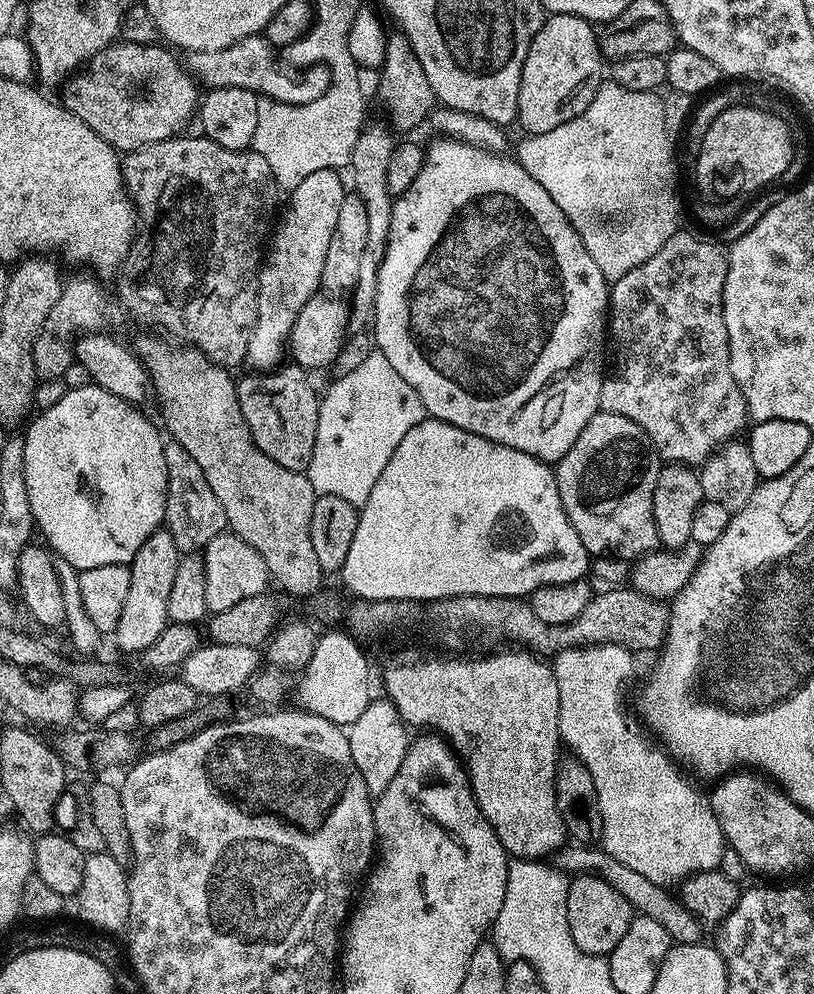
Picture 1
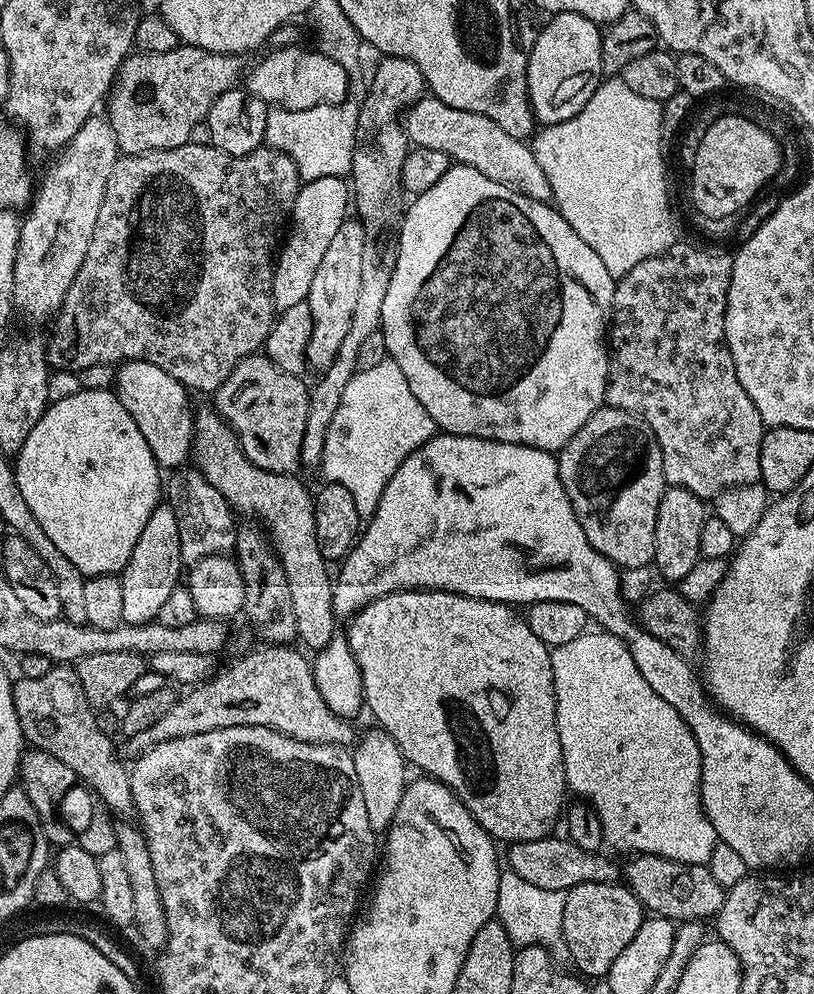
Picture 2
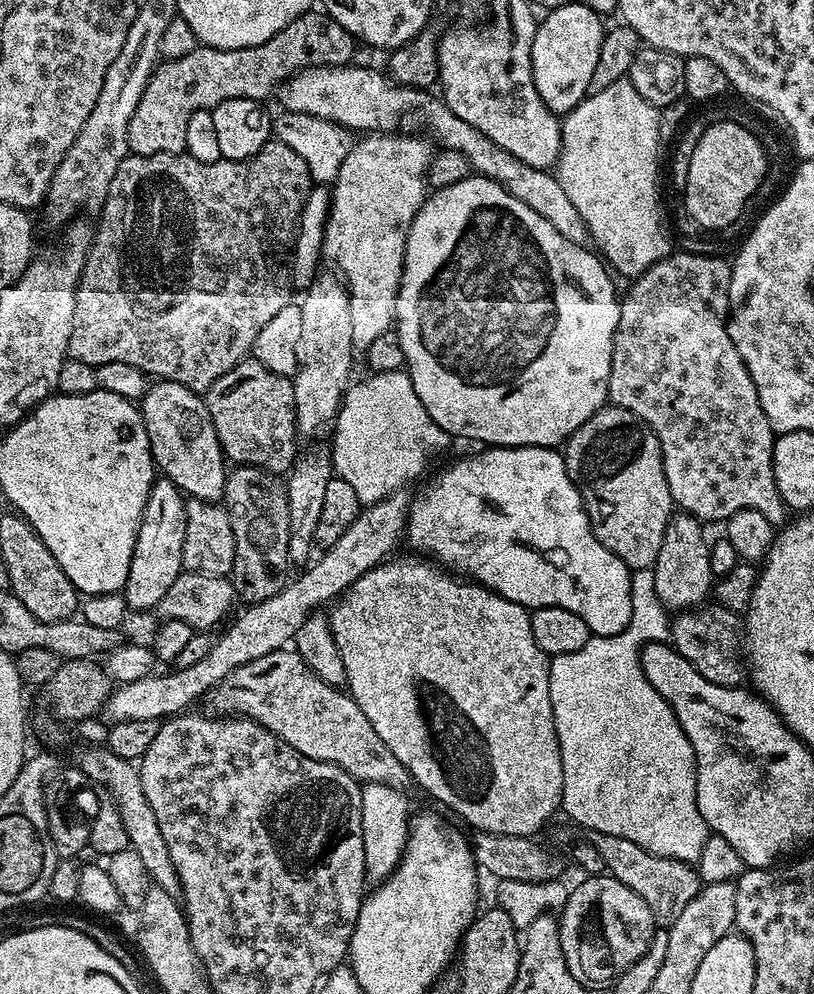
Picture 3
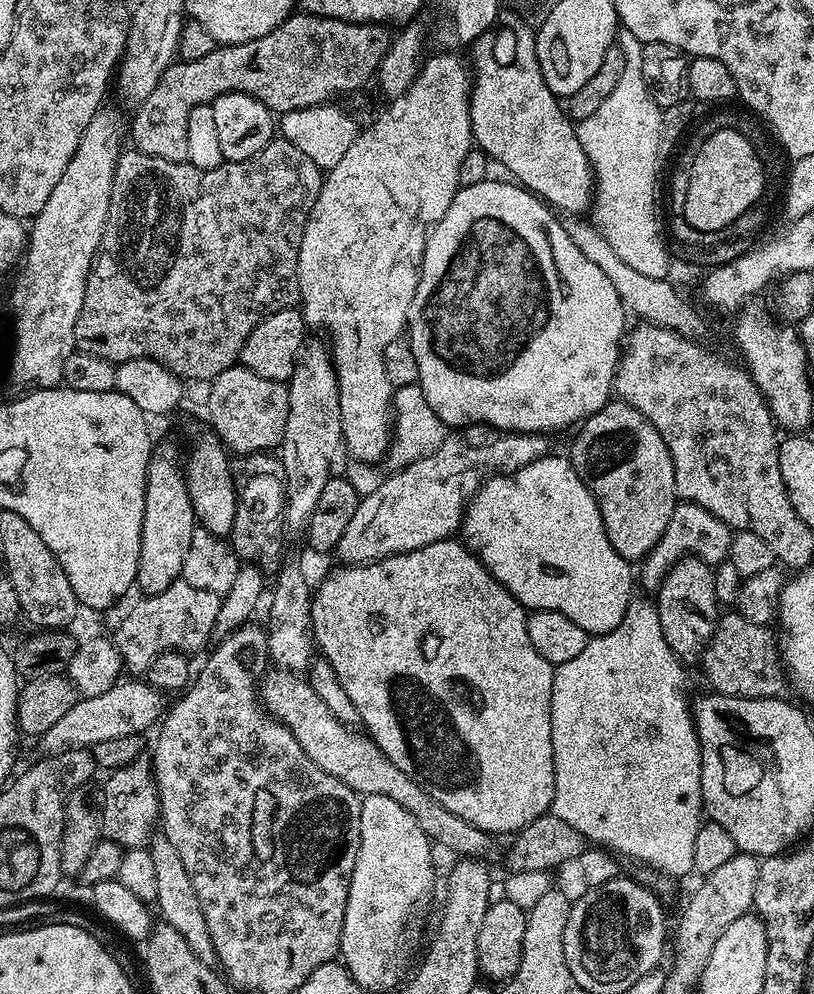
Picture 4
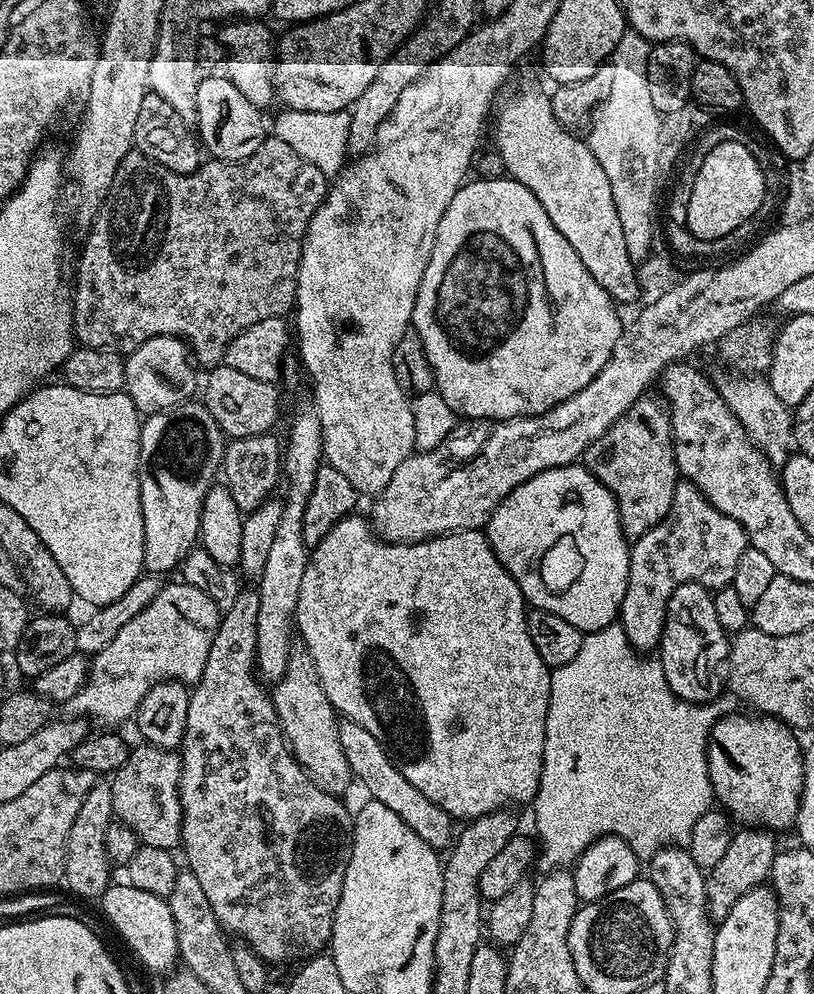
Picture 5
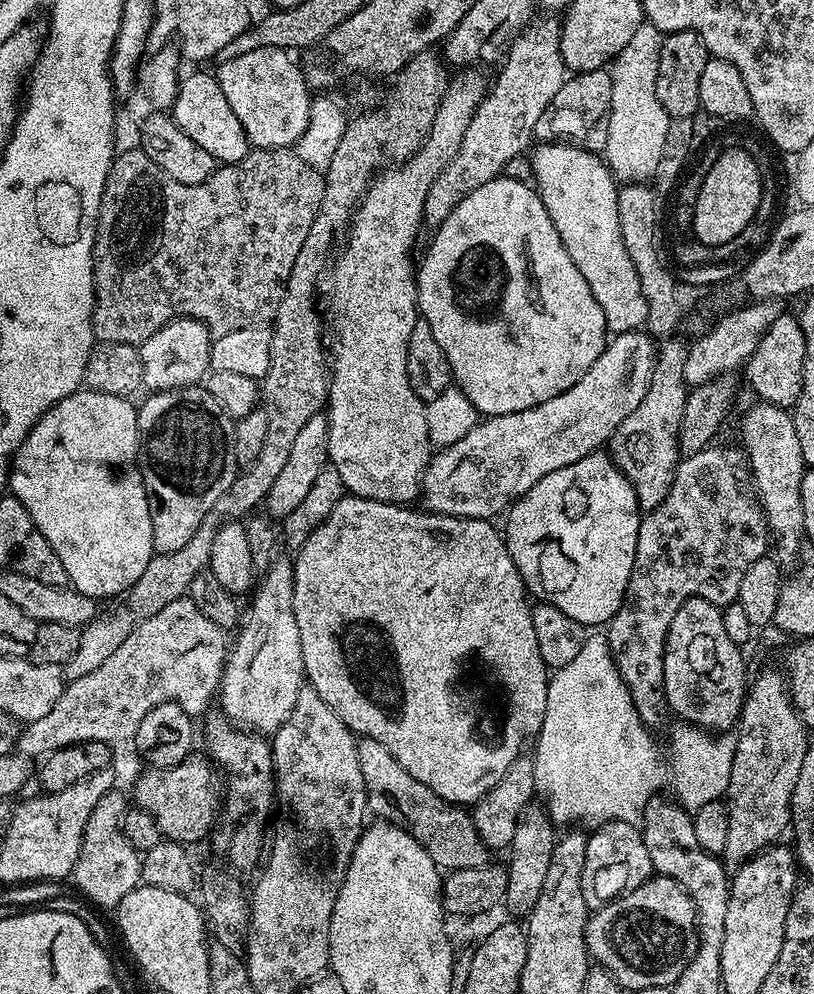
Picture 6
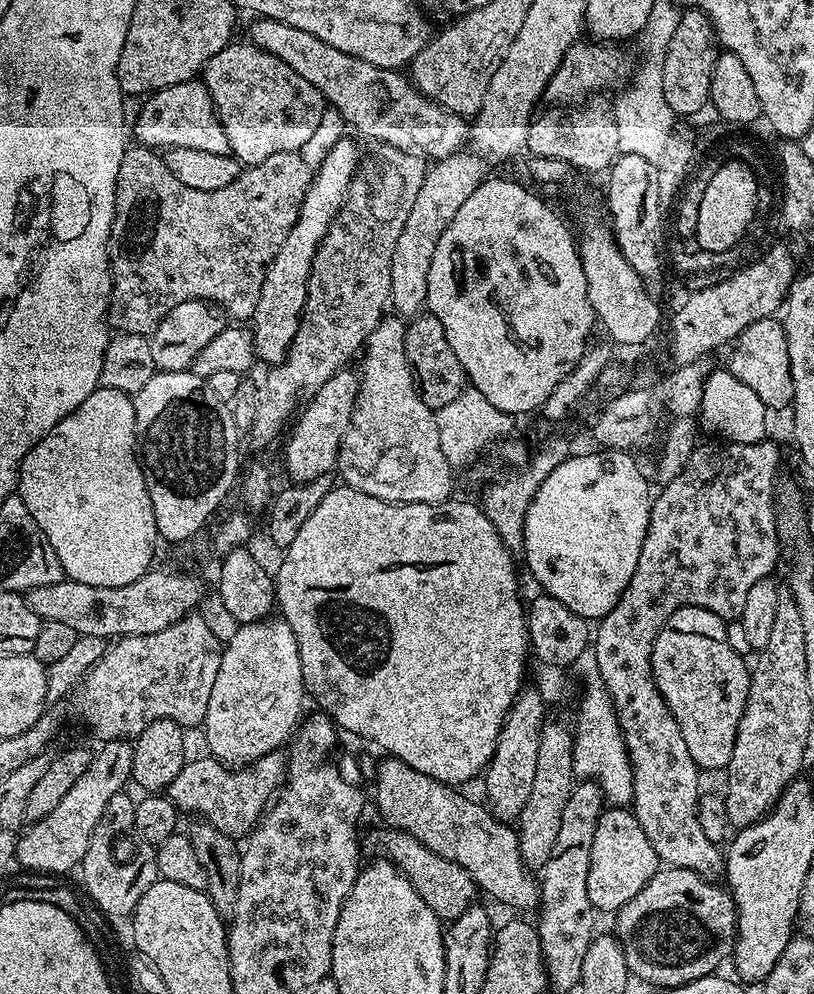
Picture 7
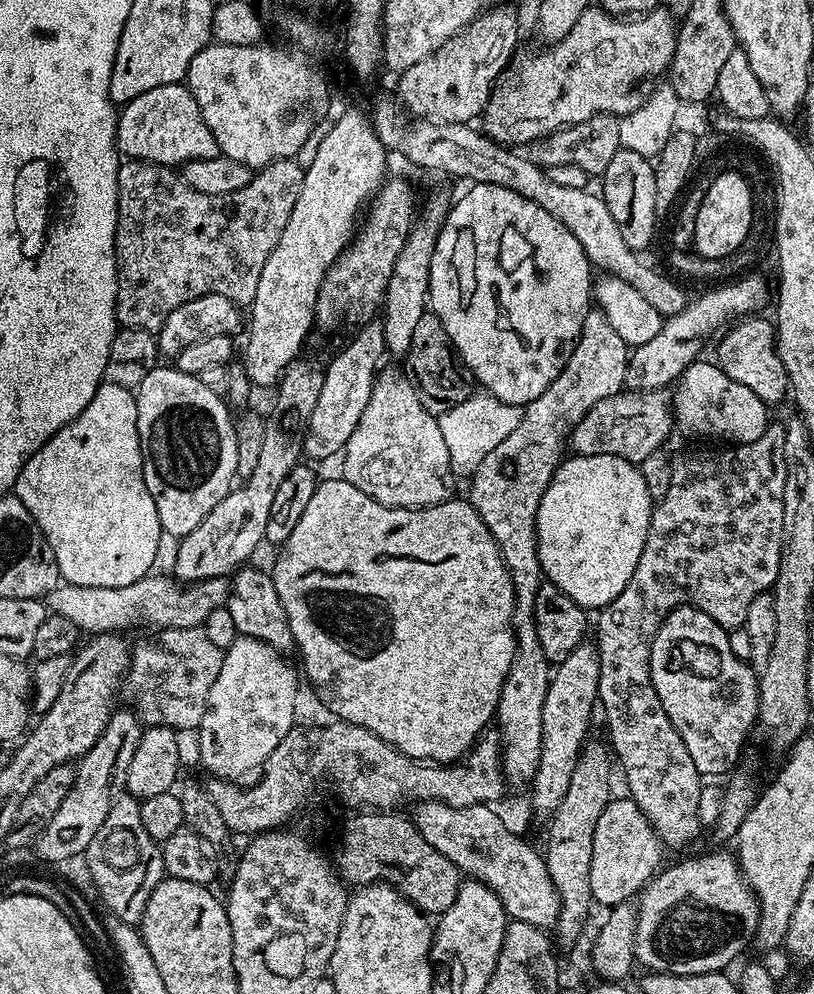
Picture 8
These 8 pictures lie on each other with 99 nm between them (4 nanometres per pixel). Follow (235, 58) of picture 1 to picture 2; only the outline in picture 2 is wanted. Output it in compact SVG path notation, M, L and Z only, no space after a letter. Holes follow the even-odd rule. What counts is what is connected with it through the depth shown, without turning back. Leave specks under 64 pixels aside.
M293 46L291 48L277 48L269 51L269 56L261 64L256 64L247 69L246 90L272 108L285 108L286 110L310 110L323 104L340 104L349 96L350 79L346 70L334 62L332 55L319 50L311 52L308 48Z

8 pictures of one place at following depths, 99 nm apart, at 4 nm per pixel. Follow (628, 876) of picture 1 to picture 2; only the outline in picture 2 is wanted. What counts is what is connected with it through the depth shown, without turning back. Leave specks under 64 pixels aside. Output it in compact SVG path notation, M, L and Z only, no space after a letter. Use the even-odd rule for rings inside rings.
M549 834L541 840L530 842L518 842L508 844L508 860L506 856L507 871L518 874L526 882L533 886L542 886L542 890L558 890L567 893L569 888L578 886L582 882L602 882L603 884L615 884L621 879L622 868L615 864L610 857L600 852L582 850L582 846L574 846L574 842L563 835Z

